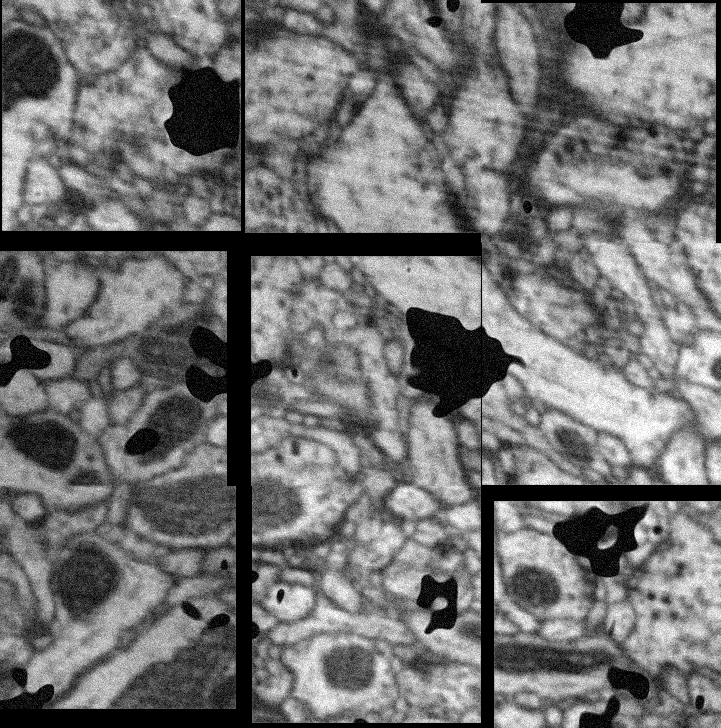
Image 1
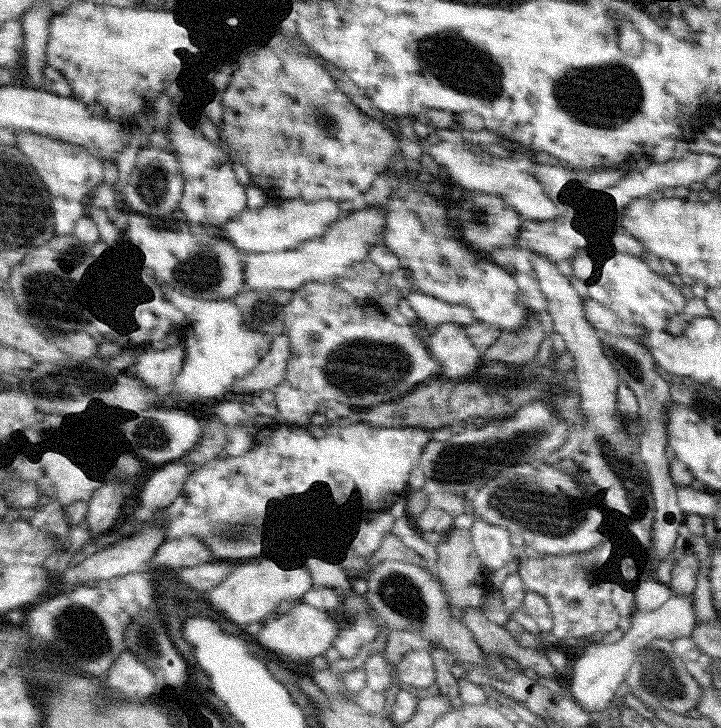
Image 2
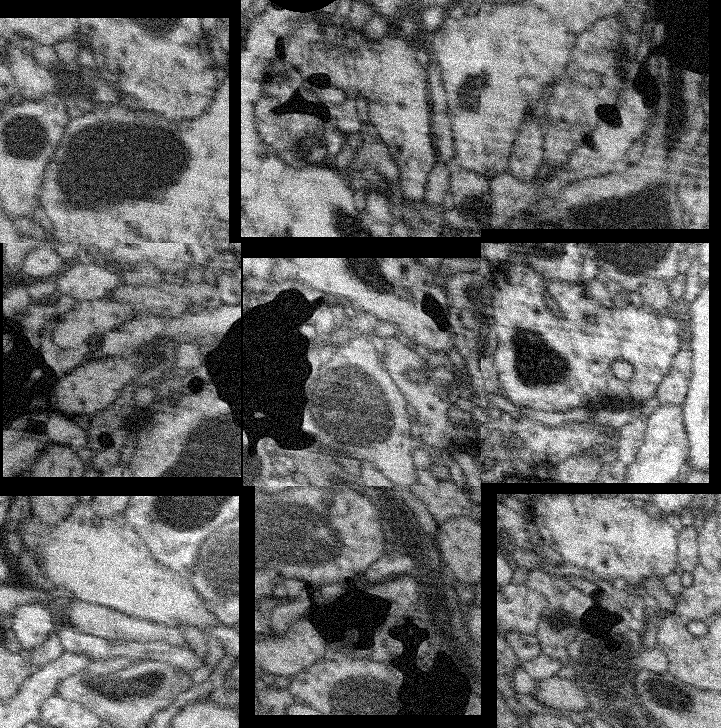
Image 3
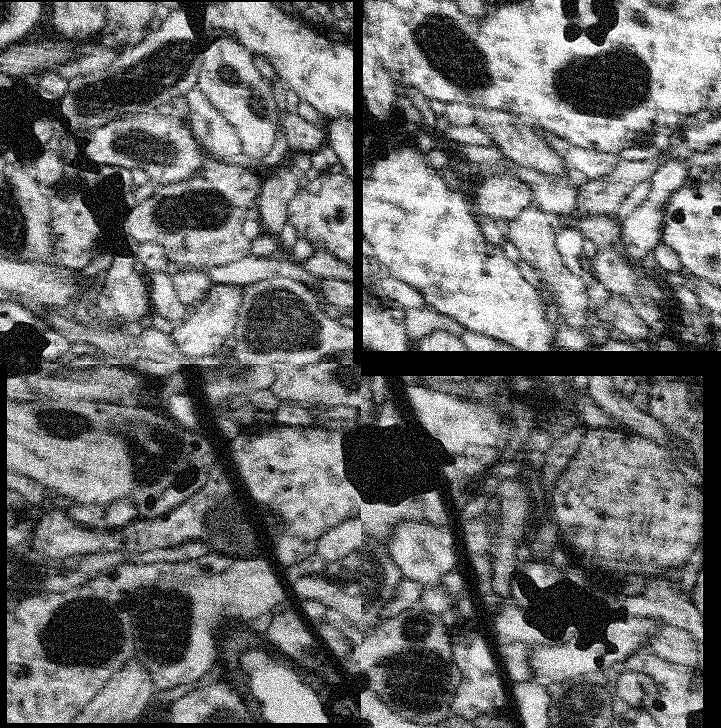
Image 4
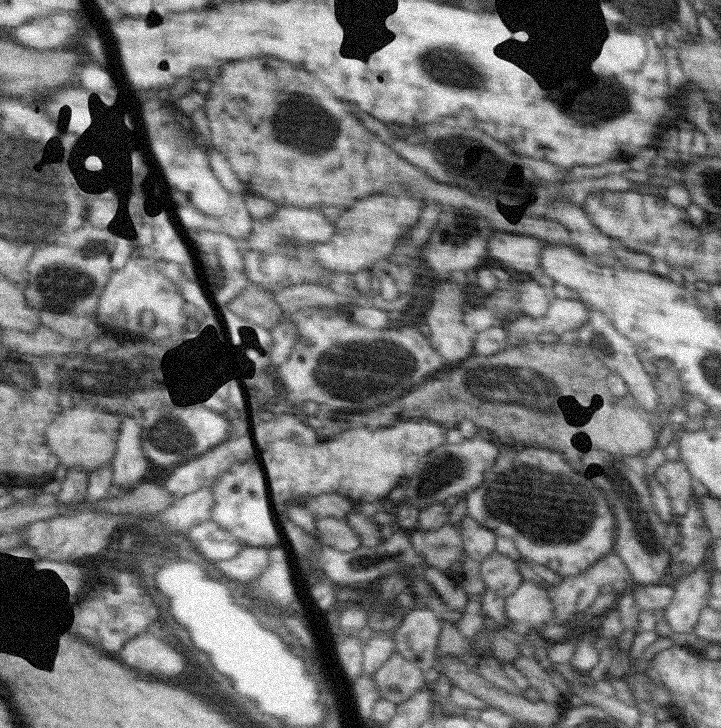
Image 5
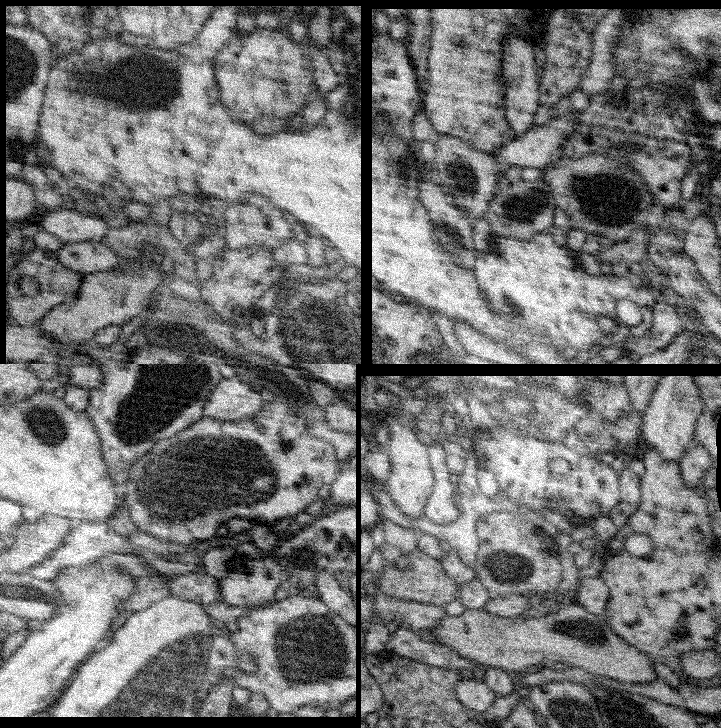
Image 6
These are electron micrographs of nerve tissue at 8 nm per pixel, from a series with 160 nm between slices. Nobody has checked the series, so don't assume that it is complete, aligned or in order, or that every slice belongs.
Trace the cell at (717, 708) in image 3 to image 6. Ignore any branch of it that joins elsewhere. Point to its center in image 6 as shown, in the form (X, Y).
(573, 636)

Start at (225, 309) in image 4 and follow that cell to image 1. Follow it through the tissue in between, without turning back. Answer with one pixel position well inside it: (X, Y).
(513, 719)

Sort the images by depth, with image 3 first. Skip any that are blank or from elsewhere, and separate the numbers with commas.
3, 6, 1, 4, 2, 5

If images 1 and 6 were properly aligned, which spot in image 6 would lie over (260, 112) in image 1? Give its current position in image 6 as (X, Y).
(238, 111)

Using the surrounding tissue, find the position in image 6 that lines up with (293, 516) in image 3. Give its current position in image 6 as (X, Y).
(232, 455)

